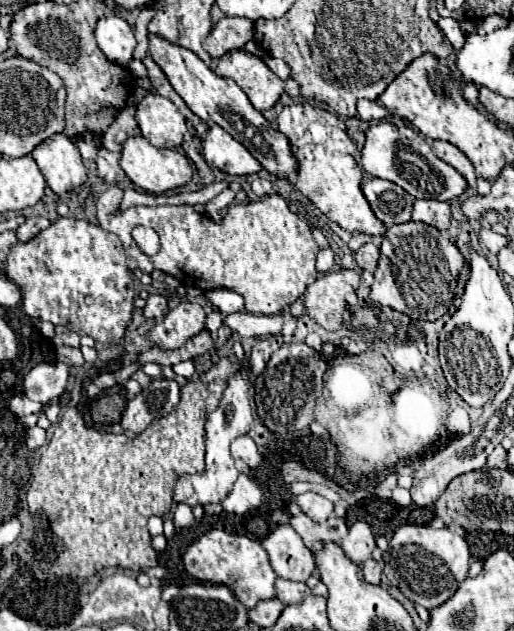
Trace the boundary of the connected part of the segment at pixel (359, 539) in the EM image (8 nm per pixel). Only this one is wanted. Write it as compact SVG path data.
M355 522L349 528L349 534L341 540L339 546L343 548L343 552L349 560L353 560L357 566L363 566L363 562L375 550L375 538L373 538L373 532L371 532L369 524Z

